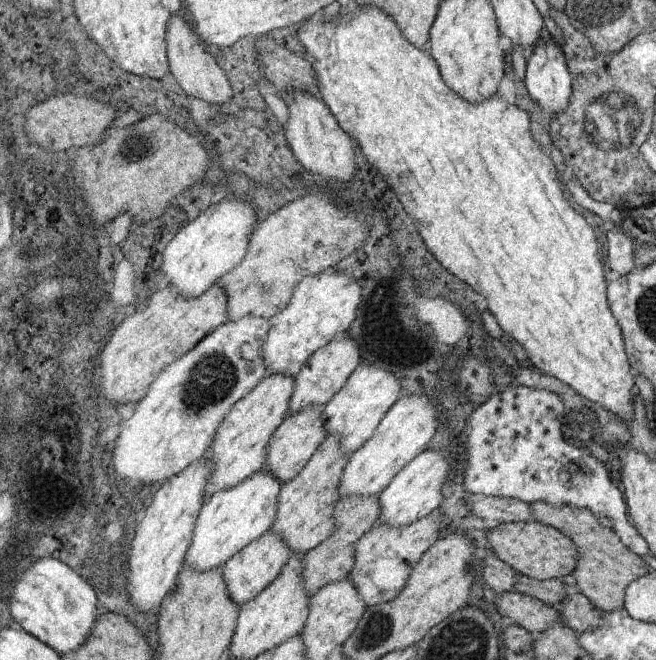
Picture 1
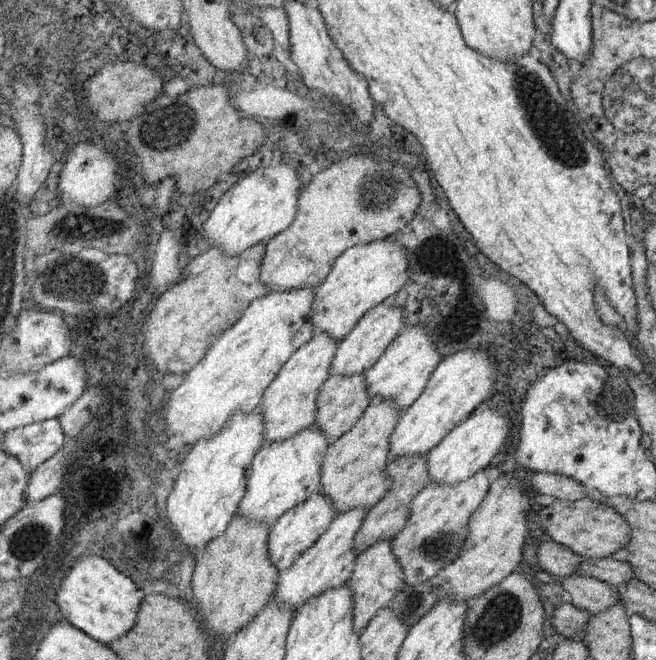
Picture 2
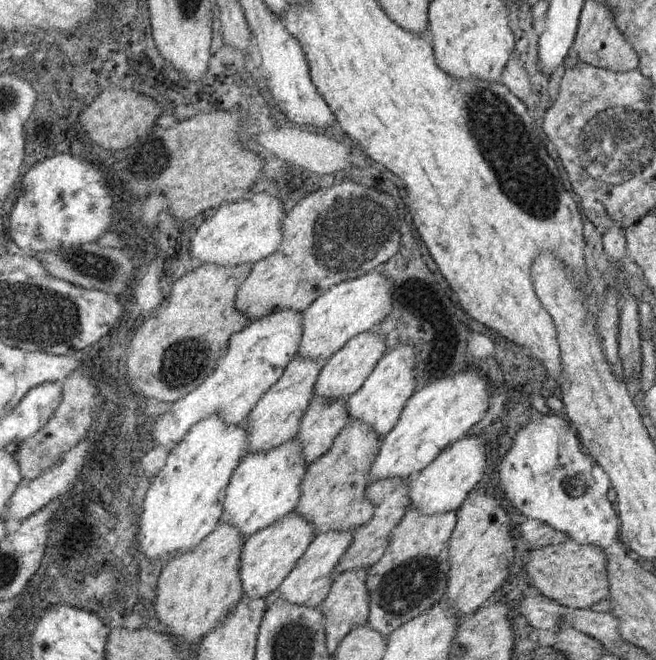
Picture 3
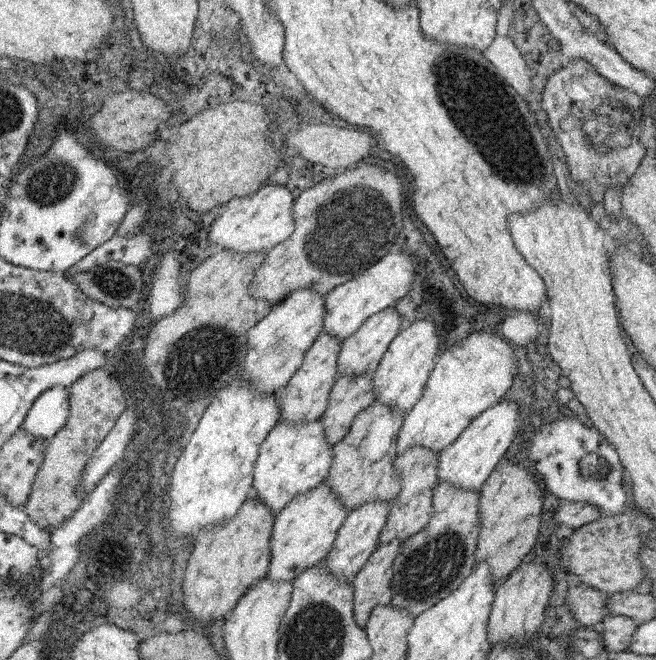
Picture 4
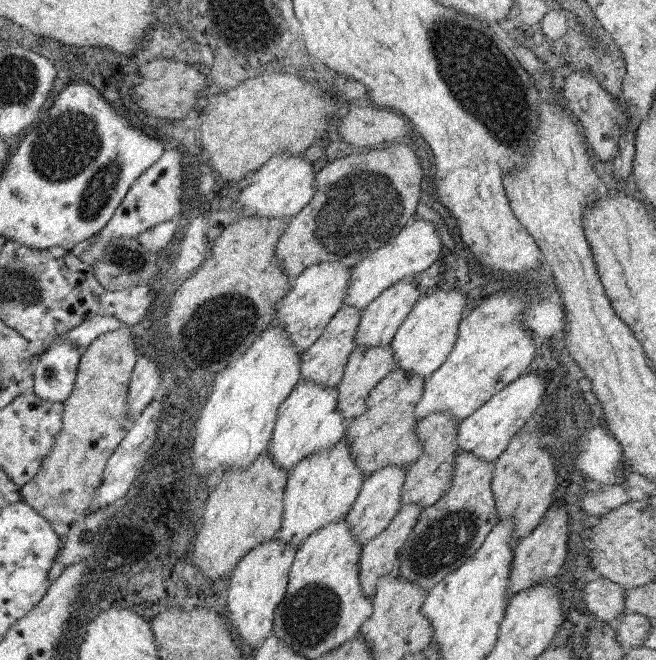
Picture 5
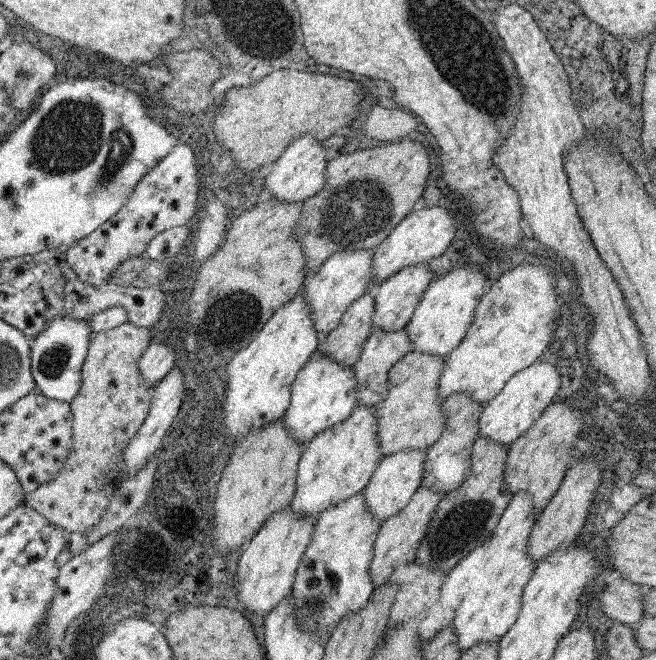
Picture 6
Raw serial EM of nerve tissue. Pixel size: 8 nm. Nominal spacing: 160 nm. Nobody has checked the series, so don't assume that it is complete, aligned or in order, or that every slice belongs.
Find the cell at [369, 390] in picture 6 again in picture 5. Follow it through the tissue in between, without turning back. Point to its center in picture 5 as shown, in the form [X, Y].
[368, 366]

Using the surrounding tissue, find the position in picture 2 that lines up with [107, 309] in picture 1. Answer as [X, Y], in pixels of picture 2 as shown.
[133, 290]

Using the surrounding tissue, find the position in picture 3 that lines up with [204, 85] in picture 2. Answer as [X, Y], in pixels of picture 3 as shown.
[175, 122]

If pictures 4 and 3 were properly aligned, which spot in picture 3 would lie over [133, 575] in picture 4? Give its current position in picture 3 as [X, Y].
[117, 567]

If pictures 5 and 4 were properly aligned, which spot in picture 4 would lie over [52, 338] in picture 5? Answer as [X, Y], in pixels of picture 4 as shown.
[47, 365]

